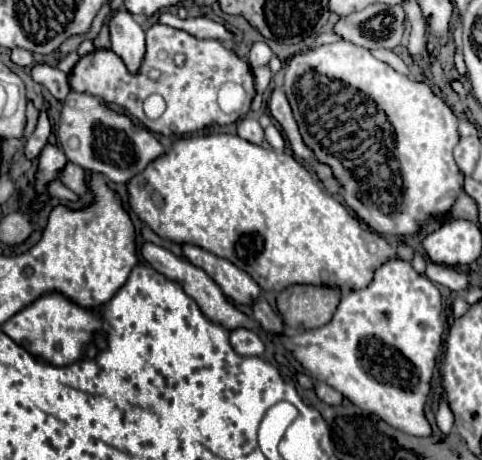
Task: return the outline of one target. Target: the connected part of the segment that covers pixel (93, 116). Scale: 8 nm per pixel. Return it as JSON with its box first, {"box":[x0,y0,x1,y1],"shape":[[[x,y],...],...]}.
{"box":[59,90,165,182],"shape":[[[71,90],[63,102],[59,142],[69,162],[83,170],[101,172],[111,182],[129,182],[165,152],[161,142],[147,128],[133,124],[123,114],[107,110],[99,98],[75,90]]]}

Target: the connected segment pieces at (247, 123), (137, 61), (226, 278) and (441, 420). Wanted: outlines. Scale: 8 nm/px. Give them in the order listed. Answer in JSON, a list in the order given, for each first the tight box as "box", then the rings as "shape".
[{"box":[237,118,263,144],"shape":[[[243,118],[237,126],[237,134],[251,144],[263,144],[263,128],[255,118]]]},{"box":[111,10,145,74],"shape":[[[119,10],[111,20],[111,50],[123,60],[131,74],[137,74],[145,56],[145,32],[127,10]]]},{"box":[183,244,261,304],"shape":[[[183,244],[183,254],[185,258],[189,258],[191,264],[203,268],[223,290],[223,294],[233,300],[235,304],[251,304],[259,294],[261,288],[259,284],[241,268],[237,268],[235,264],[231,264],[225,258],[219,258],[199,246],[193,244]]]},{"box":[437,394,453,434],"shape":[[[441,394],[439,396],[439,410],[437,410],[437,426],[441,428],[441,432],[449,434],[451,428],[453,428],[453,412],[449,408],[449,402],[447,402],[447,396]]]}]

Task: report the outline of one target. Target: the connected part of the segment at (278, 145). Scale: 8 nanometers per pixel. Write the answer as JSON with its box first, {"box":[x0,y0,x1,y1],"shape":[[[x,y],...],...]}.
{"box":[265,124,285,152],"shape":[[[273,124],[265,128],[265,140],[267,140],[267,142],[269,142],[277,152],[281,152],[281,150],[285,148],[285,140],[283,140],[281,132],[279,132]]]}

